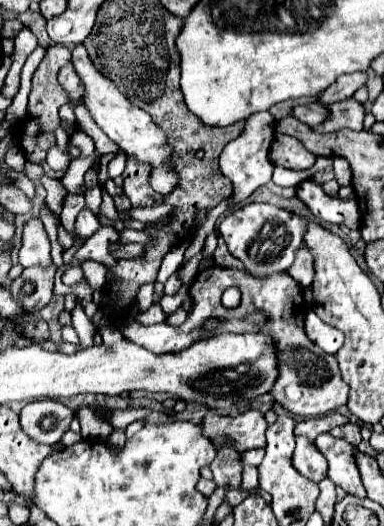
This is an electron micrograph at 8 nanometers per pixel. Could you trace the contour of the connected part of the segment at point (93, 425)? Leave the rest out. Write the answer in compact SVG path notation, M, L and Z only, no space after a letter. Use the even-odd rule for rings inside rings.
M83 405L83 407L75 409L75 415L77 415L79 423L81 423L81 437L83 437L83 439L107 441L107 437L109 437L109 433L111 433L113 427L111 427L109 423L101 421L101 419L95 415L93 409L89 409L89 407Z

